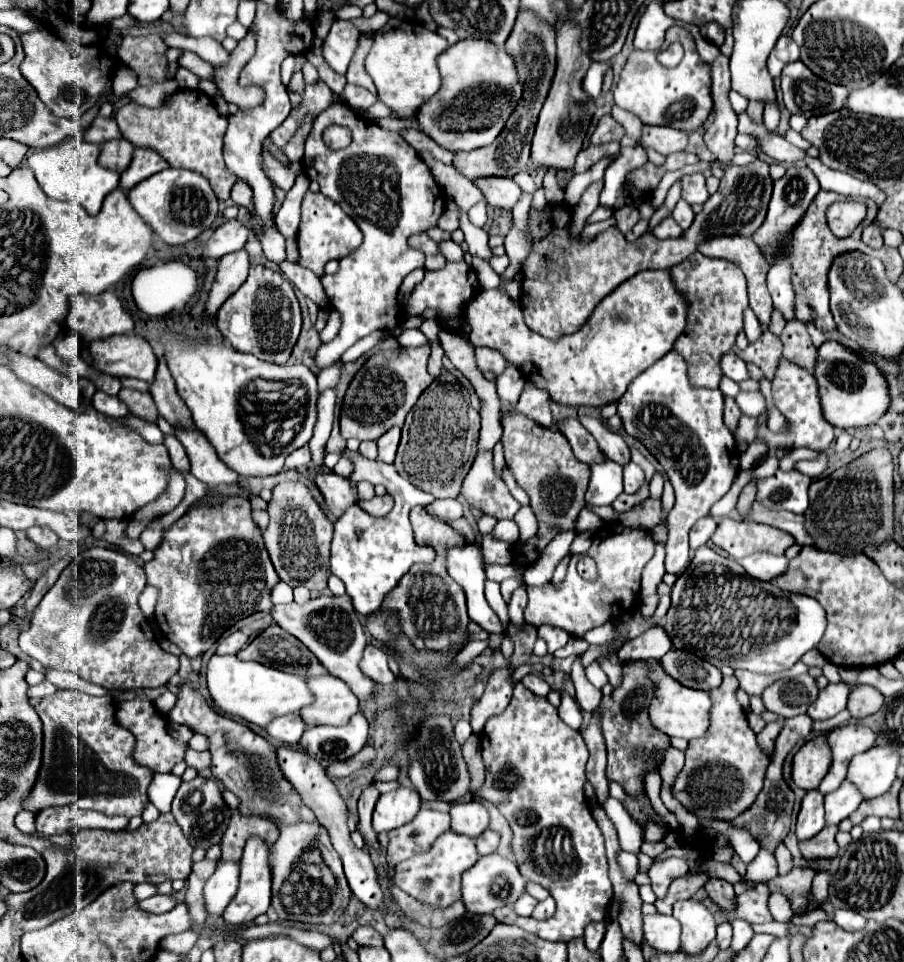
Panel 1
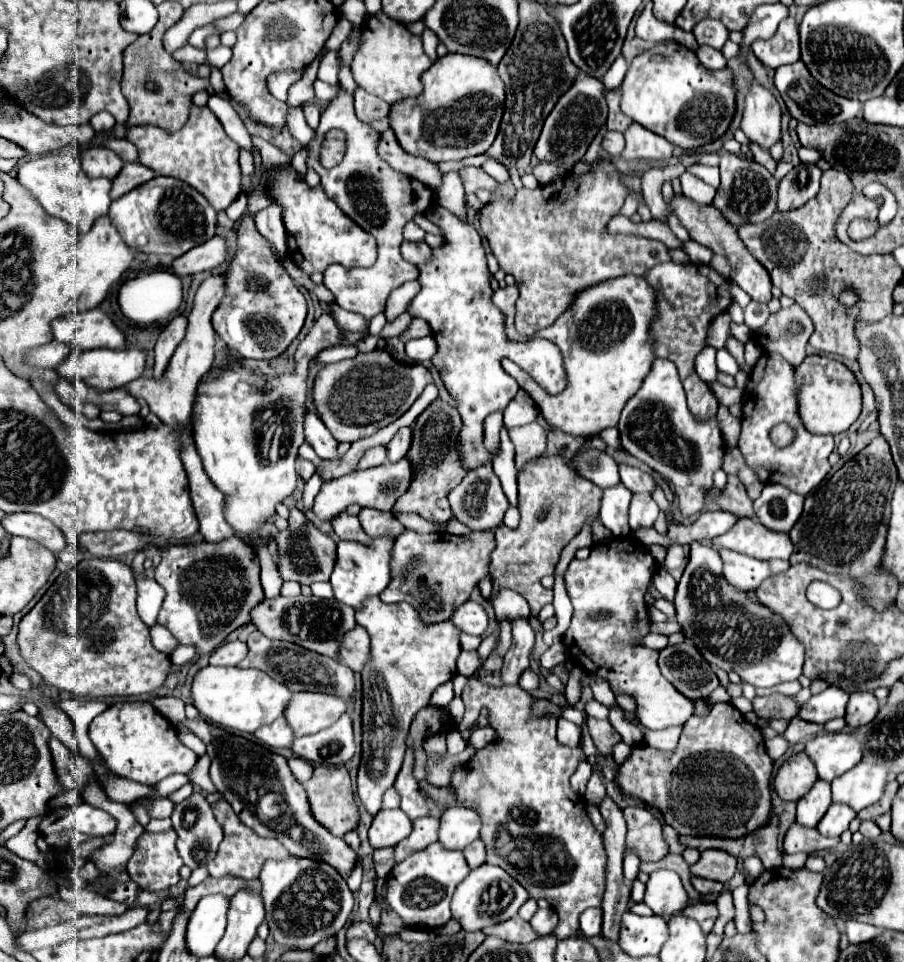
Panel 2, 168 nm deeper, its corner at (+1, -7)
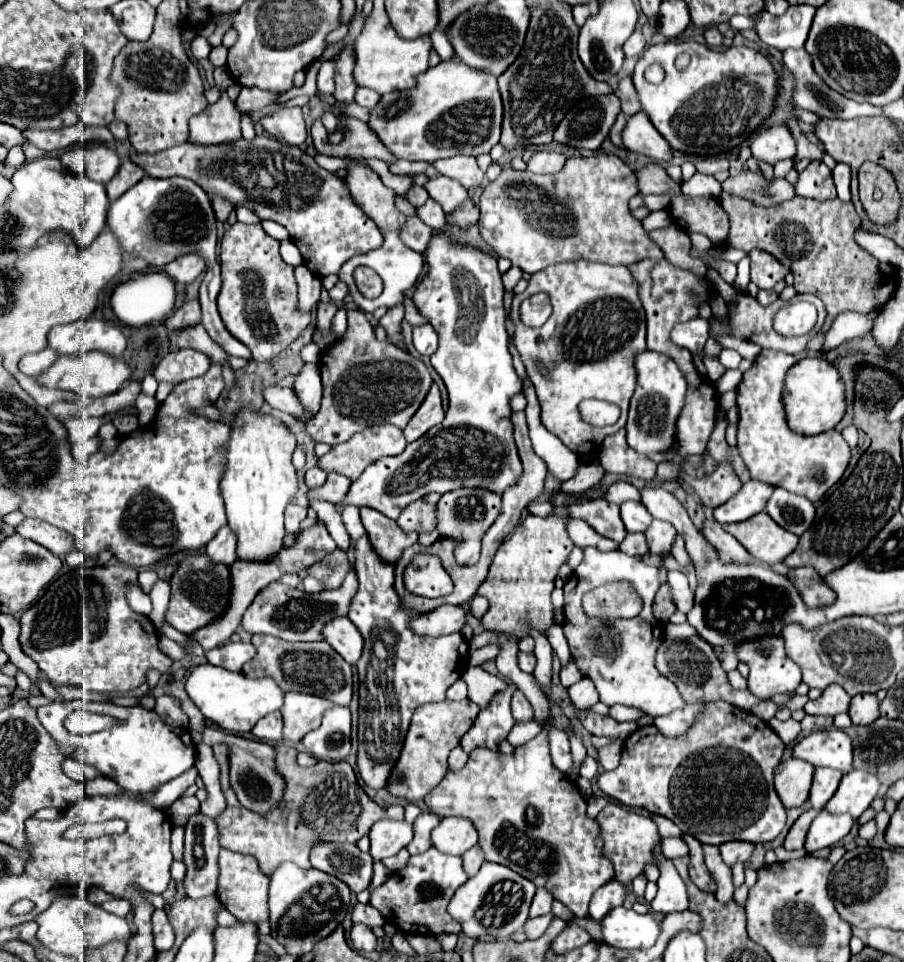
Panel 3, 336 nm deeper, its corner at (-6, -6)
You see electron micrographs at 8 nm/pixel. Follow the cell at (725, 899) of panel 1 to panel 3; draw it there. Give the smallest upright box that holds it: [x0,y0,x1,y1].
[682,835,716,893]

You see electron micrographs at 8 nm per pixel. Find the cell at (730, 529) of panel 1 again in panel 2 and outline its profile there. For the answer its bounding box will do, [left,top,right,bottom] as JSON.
[713,518,793,560]

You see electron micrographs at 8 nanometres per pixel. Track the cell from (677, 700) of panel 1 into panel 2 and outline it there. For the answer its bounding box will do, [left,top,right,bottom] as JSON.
[563,536,695,730]

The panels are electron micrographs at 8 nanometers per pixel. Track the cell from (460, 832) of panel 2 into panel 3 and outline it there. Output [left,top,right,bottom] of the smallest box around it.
[432,817,478,855]

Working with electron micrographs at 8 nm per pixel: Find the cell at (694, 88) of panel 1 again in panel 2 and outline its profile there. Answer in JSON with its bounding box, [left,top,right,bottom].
[621,42,735,148]

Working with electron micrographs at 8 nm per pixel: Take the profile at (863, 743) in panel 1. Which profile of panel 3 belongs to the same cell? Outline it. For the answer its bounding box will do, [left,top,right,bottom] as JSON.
[792,729,852,773]

